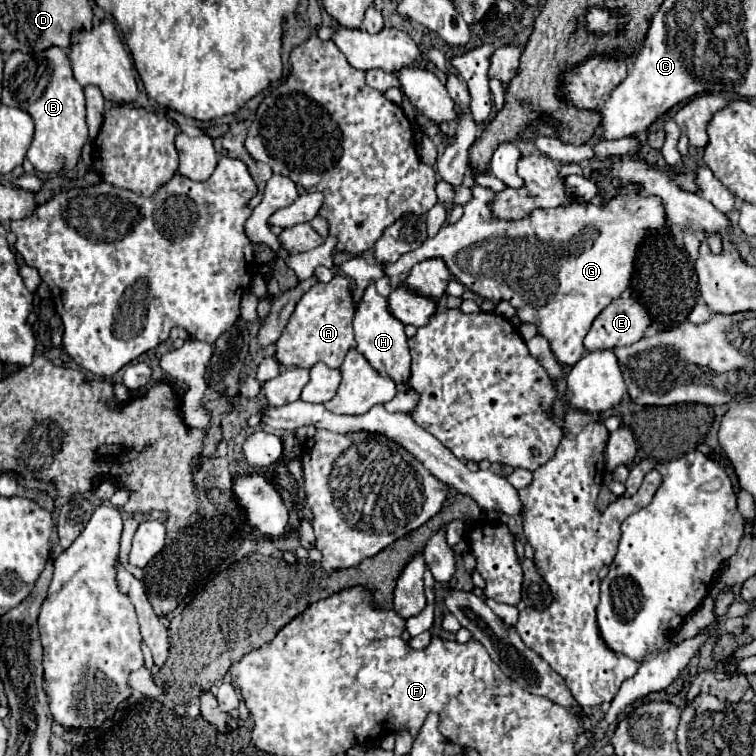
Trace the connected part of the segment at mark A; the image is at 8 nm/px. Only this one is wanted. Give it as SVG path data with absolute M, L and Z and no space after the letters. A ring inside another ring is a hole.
M334 277L330 283L316 283L308 293L298 301L294 315L290 317L286 329L276 341L276 359L284 367L304 367L310 369L318 361L328 367L340 367L348 349L354 347L352 317L354 305L352 295L348 293L350 279Z

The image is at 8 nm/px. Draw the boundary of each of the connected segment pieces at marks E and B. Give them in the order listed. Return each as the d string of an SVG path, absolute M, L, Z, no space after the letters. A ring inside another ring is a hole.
M632 297L630 299L616 299L594 319L592 329L584 337L584 347L588 351L596 351L596 349L616 349L616 347L632 345L642 339L648 325L650 325L650 317L636 299L632 299Z
M52 47L42 53L20 53L6 57L2 103L26 109L36 125L28 161L38 173L72 171L78 165L84 143L88 141L84 89L72 75L68 49Z

